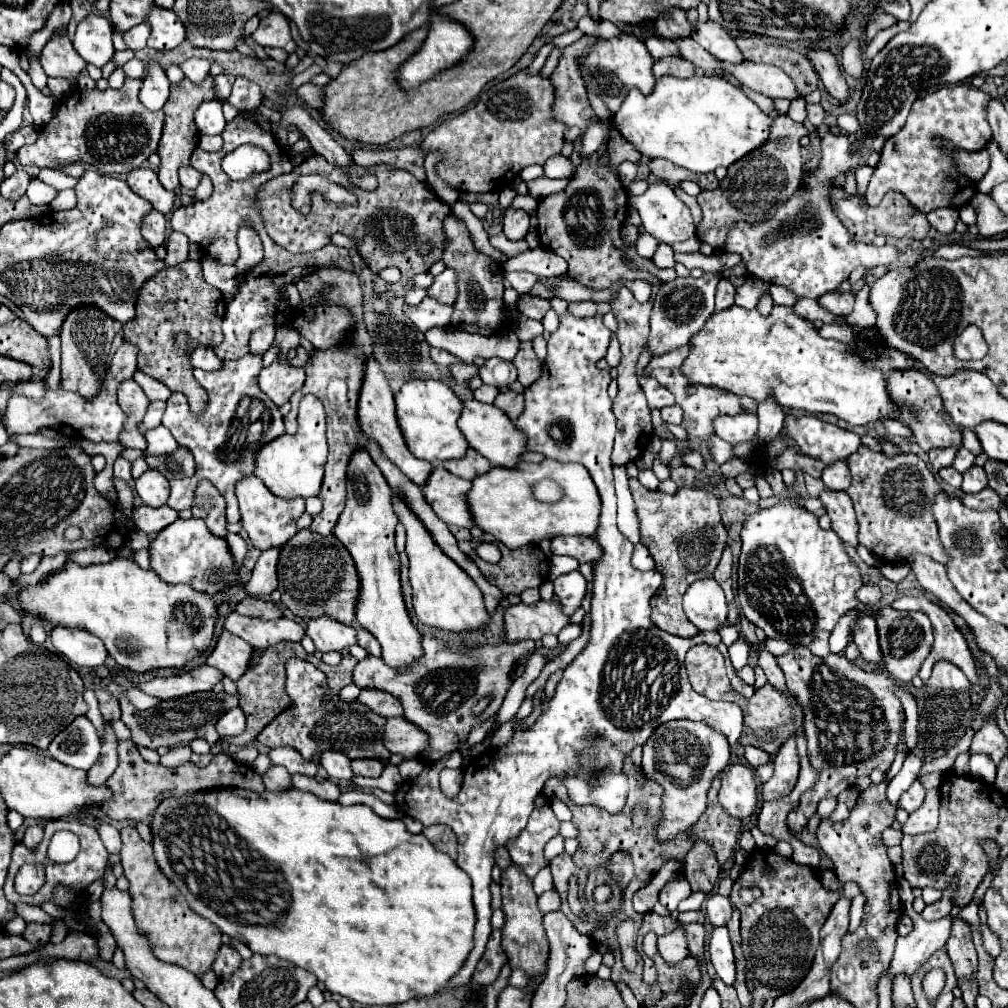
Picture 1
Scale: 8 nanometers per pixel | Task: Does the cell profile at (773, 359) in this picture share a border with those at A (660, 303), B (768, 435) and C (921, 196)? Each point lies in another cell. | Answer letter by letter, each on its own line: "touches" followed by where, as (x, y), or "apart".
A: touches (701, 329)
B: touches (773, 402)
C: apart

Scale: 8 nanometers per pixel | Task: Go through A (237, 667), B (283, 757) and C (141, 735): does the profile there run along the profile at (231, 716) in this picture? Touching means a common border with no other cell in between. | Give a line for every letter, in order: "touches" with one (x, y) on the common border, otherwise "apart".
A: apart
B: apart
C: touches (220, 718)

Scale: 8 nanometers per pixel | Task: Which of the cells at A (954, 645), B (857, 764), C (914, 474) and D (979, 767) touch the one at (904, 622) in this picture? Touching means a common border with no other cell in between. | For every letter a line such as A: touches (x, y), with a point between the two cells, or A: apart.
A: touches (931, 626)
B: touches (897, 679)
C: apart
D: apart

